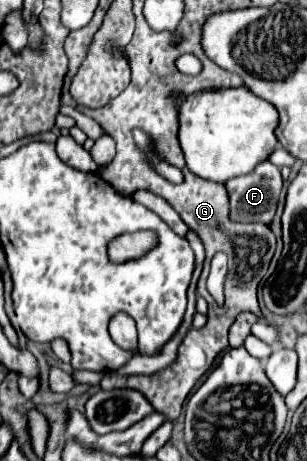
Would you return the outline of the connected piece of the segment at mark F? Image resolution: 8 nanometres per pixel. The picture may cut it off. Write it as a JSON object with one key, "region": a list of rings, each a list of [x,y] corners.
{"region":[[[263,162],[251,174],[227,182],[231,200],[231,218],[237,222],[271,224],[283,180],[275,164]]]}

